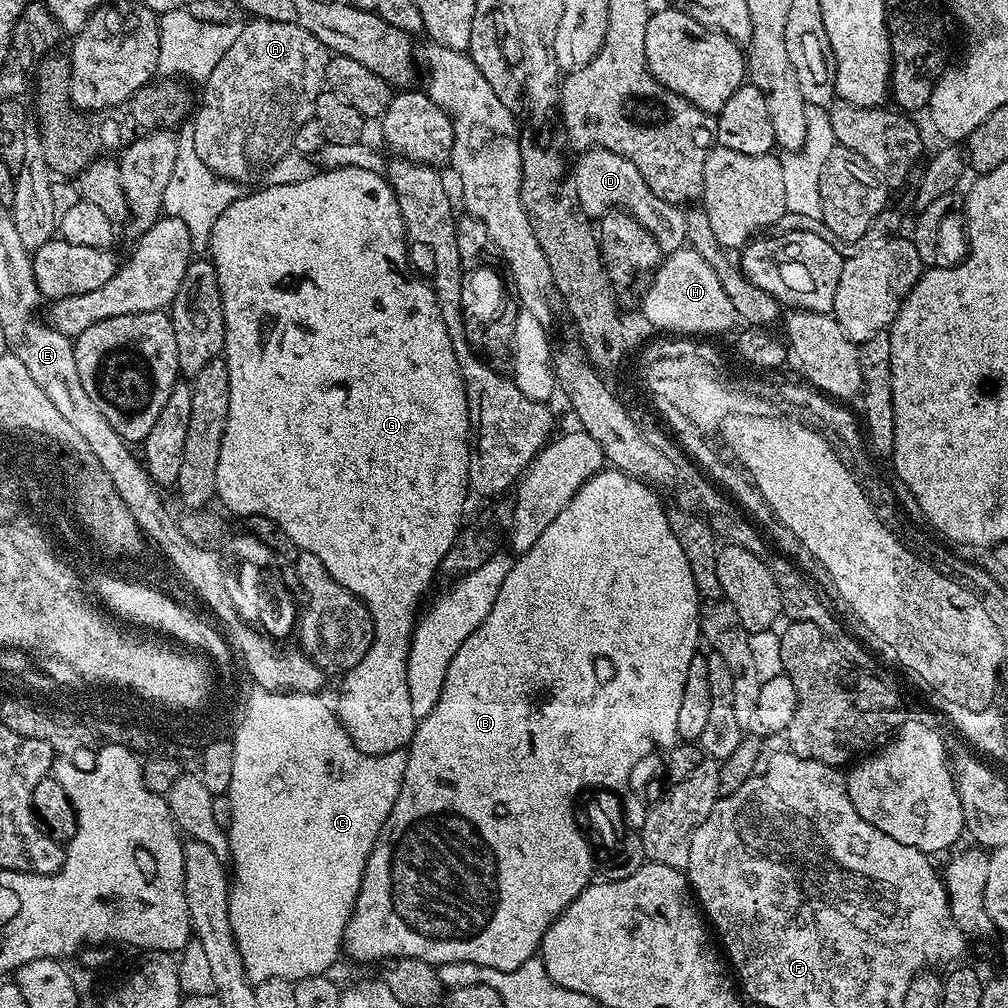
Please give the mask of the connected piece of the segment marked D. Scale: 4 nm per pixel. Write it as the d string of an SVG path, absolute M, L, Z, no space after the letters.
M589 148L577 156L580 157L576 160L576 180L574 176L576 203L588 217L599 218L609 210L629 212L654 238L654 242L658 242L661 253L676 252L685 247L688 238L685 209L658 198L658 194L646 186L646 178L638 174L638 166L634 166L634 162L605 148Z

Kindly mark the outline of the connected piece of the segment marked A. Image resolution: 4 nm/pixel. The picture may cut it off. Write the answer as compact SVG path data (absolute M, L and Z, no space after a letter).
M259 18L248 23L252 24L245 23L241 27L238 38L234 38L234 46L222 54L222 62L218 62L210 78L203 81L204 93L201 96L199 93L190 132L198 158L202 158L214 174L235 180L241 186L255 176L256 179L263 177L278 158L292 151L292 139L298 126L313 119L316 100L325 91L324 71L330 59L328 49L302 26Z

